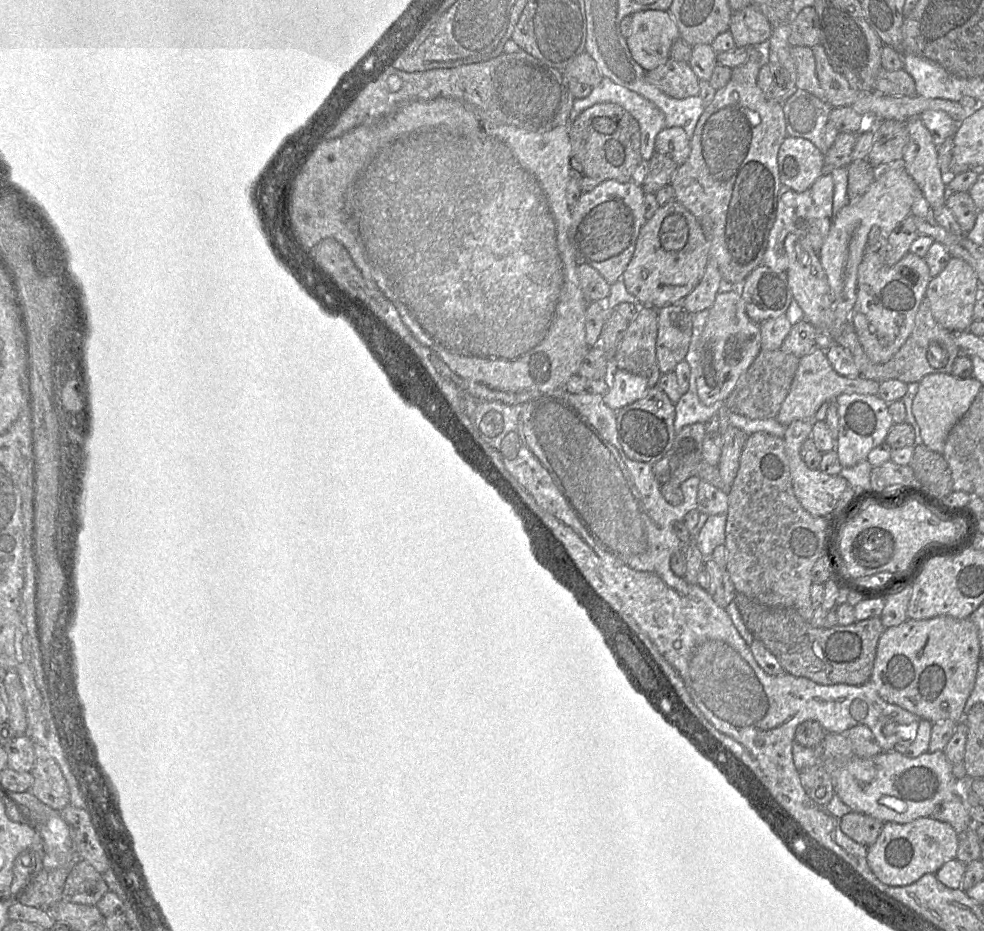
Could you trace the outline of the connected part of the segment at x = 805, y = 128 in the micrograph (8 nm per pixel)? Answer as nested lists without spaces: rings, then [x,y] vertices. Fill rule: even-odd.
[[[797,89],[782,103],[787,136],[810,140],[822,152],[823,129],[830,106],[813,94]]]

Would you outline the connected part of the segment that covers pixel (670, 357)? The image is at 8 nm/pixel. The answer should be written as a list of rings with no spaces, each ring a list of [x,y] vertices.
[[[682,302],[666,305],[657,310],[656,357],[661,373],[675,371],[679,362],[685,359],[692,335],[693,315]]]

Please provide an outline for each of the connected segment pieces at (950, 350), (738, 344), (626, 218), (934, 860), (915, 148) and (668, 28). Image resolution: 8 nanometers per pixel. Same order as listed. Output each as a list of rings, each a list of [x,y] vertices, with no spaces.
[[[926,298],[919,306],[910,336],[898,352],[885,363],[875,364],[869,360],[849,321],[843,326],[841,334],[830,340],[849,350],[859,369],[860,376],[879,383],[890,379],[896,379],[906,384],[919,383],[922,378],[930,374],[950,374],[955,359],[961,354],[955,343],[954,332],[943,328],[935,321]]]
[[[724,287],[709,308],[706,323],[697,341],[696,387],[700,401],[706,406],[723,404],[760,350],[760,324],[747,315],[739,287]]]
[[[608,179],[584,192],[571,207],[569,239],[577,264],[589,264],[610,284],[623,275],[633,252],[644,216],[644,191],[633,181],[620,183]]]
[[[932,817],[909,823],[886,822],[877,840],[868,847],[867,862],[875,876],[890,886],[914,883],[927,873],[936,873],[946,862],[956,858],[958,835],[954,828]]]
[[[920,117],[906,121],[909,139],[901,164],[920,188],[931,209],[945,205],[947,177],[938,164],[937,147]]]
[[[645,10],[632,16],[627,45],[634,60],[650,71],[670,58],[672,44],[680,38],[679,29],[669,11]]]

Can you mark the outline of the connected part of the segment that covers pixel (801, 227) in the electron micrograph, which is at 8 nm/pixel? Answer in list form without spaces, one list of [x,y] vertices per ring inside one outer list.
[[[830,172],[823,173],[804,192],[796,192],[781,185],[778,193],[776,219],[769,233],[762,264],[774,271],[786,272],[789,259],[784,247],[784,241],[789,233],[795,234],[802,246],[809,246],[814,252],[819,253],[833,220],[833,194],[834,182]]]

